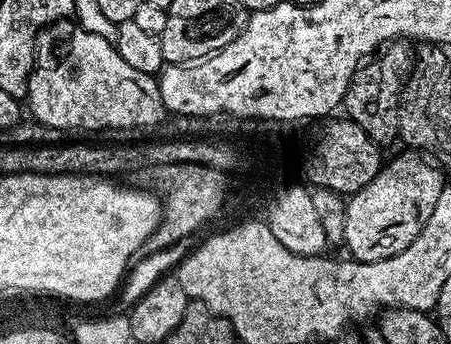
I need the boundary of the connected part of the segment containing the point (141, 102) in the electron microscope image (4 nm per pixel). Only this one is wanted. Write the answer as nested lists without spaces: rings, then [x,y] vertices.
[[[82,29],[75,32],[67,39],[67,48],[63,56],[52,67],[36,66],[27,80],[25,99],[31,102],[30,113],[34,118],[45,126],[59,127],[61,130],[70,132],[73,127],[79,131],[93,131],[99,133],[103,129],[135,127],[149,125],[158,128],[159,122],[165,116],[163,98],[159,92],[159,84],[156,76],[137,73],[133,65],[128,65],[117,53],[117,49],[102,37],[91,34]]]

